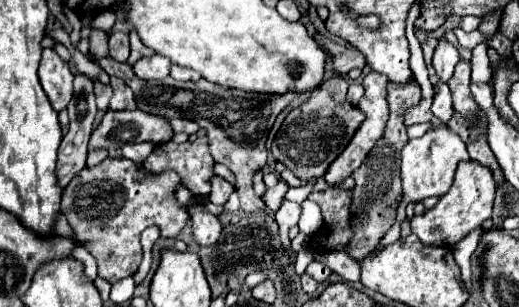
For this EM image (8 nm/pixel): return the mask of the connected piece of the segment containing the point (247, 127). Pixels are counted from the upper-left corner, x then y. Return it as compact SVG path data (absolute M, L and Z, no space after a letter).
M110 57L100 59L100 67L108 75L116 75L126 81L126 85L134 91L136 101L140 103L138 109L160 115L160 117L180 117L180 119L192 119L200 123L202 129L208 131L210 139L210 151L212 157L226 165L236 175L236 193L240 195L240 209L246 215L258 213L264 209L264 201L256 197L252 189L252 177L266 165L266 135L272 129L278 113L288 107L296 93L286 95L262 95L262 93L246 93L238 89L228 89L216 83L210 83L206 79L200 81L176 81L168 77L166 81L142 81L134 75L132 67L128 63L120 63Z

